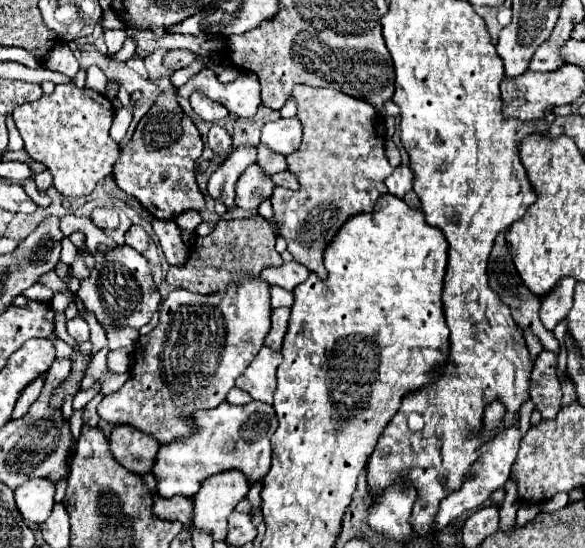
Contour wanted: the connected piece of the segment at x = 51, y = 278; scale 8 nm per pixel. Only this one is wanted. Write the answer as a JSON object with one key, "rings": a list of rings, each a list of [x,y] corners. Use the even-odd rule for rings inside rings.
{"rings":[[[50,271],[50,273],[42,275],[38,283],[40,283],[40,285],[44,285],[46,289],[50,289],[50,291],[66,291],[66,289],[68,289],[68,287],[66,287],[66,283],[64,283],[64,281],[54,273],[54,271]]]}

